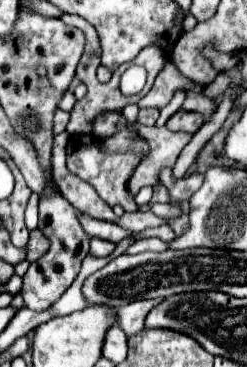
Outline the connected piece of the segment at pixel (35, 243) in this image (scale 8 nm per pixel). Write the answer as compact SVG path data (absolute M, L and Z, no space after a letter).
M31 230L29 242L25 246L25 260L27 262L39 260L47 252L47 248L49 248L49 240L39 230Z

